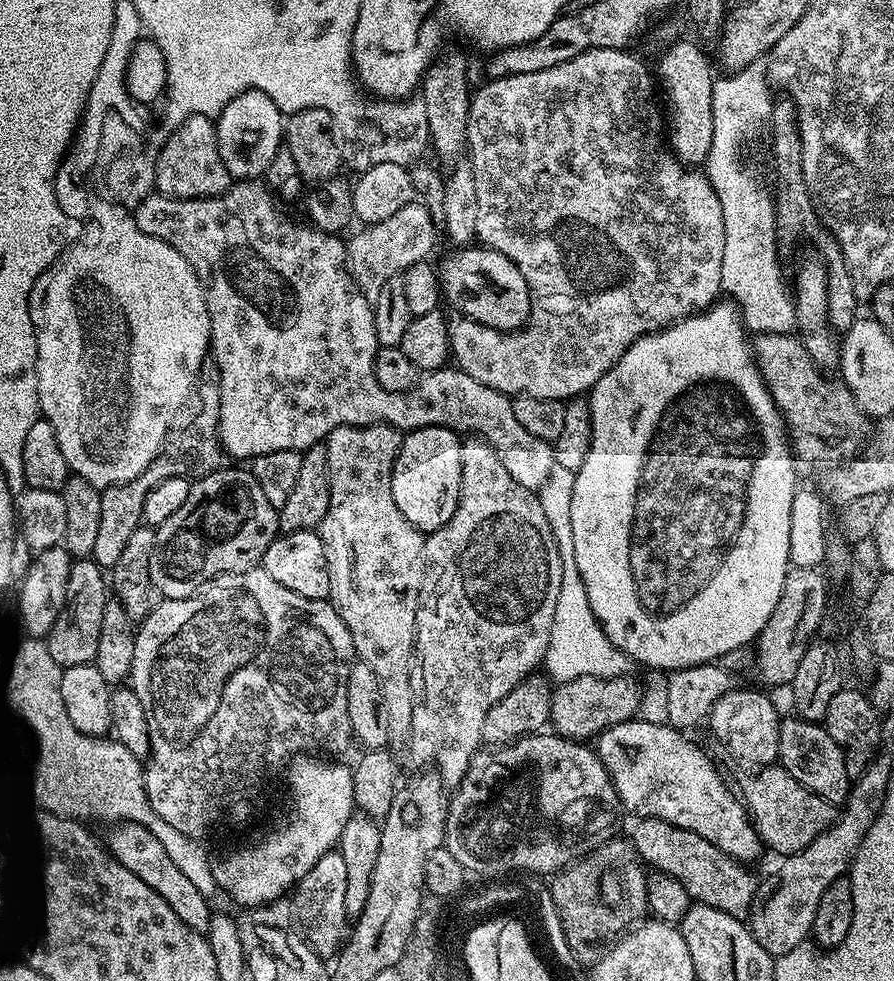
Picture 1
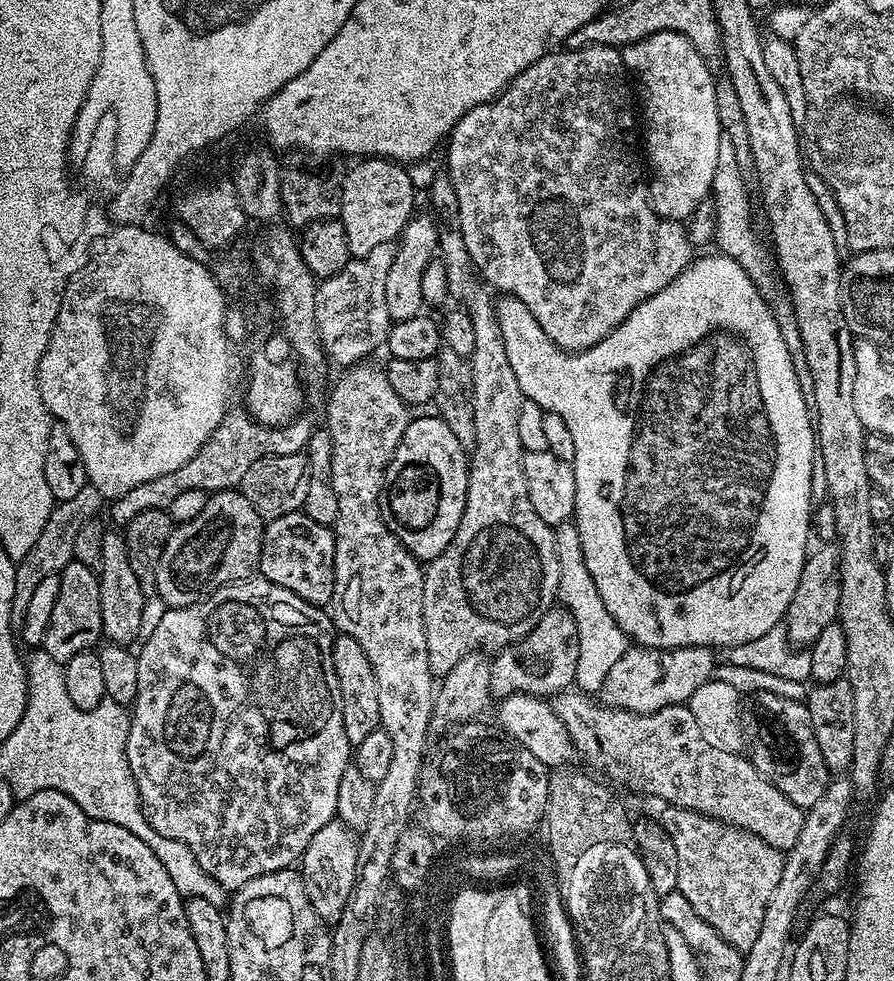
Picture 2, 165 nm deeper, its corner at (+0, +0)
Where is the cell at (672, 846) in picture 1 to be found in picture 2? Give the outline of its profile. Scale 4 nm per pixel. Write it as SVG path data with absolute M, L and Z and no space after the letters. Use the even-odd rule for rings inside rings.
M668 806L664 813L658 816L661 826L670 834L670 842L674 842L674 850L678 850L678 886L680 892L690 902L690 906L730 946L734 946L742 954L754 946L758 939L758 929L762 927L762 914L766 914L766 902L770 902L770 894L774 886L778 886L778 878L782 874L784 853L774 846L762 842L754 834L715 820L705 812L696 812L693 808L677 808Z

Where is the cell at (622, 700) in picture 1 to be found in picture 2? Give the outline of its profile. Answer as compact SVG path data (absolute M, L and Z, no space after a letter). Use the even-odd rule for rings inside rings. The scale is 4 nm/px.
M686 646L685 648L625 647L622 658L614 662L606 682L598 693L600 703L638 714L650 714L675 704L687 705L688 699L707 680L713 679L717 668L717 653L711 648Z

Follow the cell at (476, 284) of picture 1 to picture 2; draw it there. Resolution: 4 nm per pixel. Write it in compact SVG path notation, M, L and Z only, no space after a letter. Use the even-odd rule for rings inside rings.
M723 254L715 255L704 256L701 260L700 257L693 259L688 268L682 270L682 274L678 274L678 278L674 278L674 282L670 282L670 286L666 286L662 290L658 290L658 294L646 298L646 302L639 304L615 330L606 334L606 338L602 338L602 342L598 342L581 352L567 352L565 348L559 348L550 338L550 334L546 334L546 330L542 330L542 326L538 326L538 318L534 318L534 314L530 314L526 302L522 302L518 297L504 294L499 297L501 300L495 301L498 327L502 330L502 342L506 342L506 358L510 358L510 367L513 368L514 374L518 377L518 386L522 390L524 399L533 400L545 412L558 414L558 418L562 418L562 422L566 422L566 427L570 430L570 435L573 438L574 458L570 463L574 470L574 486L576 487L574 523L578 530L578 538L582 538L582 554L586 558L586 570L590 570L592 584L598 586L598 594L602 598L602 602L606 602L606 610L610 610L610 618L614 618L614 622L618 622L618 626L623 630L625 637L629 641L646 648L702 646L703 648L719 650L724 647L738 646L739 643L753 641L754 638L761 637L771 627L779 625L787 617L790 598L794 598L794 590L798 590L798 578L802 578L802 566L810 551L808 531L812 528L812 468L814 472L814 465L818 460L816 430L814 416L810 411L810 400L806 393L799 389L798 377L794 372L794 363L791 362L790 352L786 348L786 342L783 341L782 330L776 320L775 311L770 306L768 309L768 304L764 301L763 296L765 293L761 286L751 280L750 275L746 274L746 270L734 258Z

